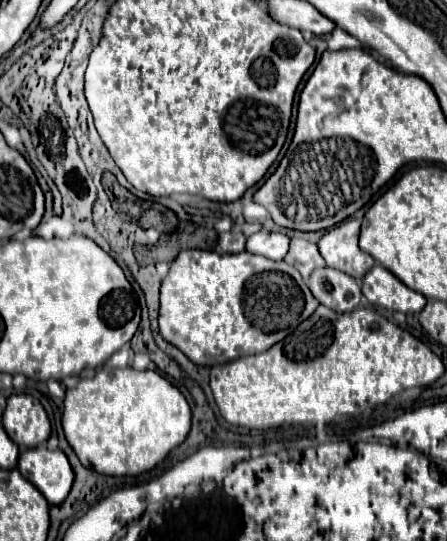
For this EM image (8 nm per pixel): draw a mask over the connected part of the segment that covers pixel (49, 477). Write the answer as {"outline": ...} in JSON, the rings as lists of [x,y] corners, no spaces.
{"outline":[[[47,446],[21,452],[17,470],[49,504],[61,504],[73,484],[73,470],[67,456],[61,450],[49,450]]]}

